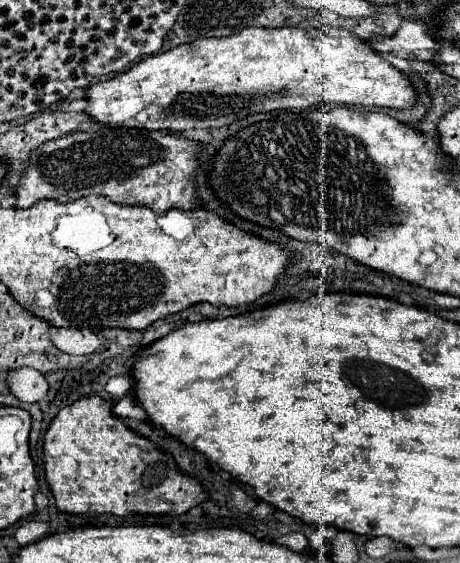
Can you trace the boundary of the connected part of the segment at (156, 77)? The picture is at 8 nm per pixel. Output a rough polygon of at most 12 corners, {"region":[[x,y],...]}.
{"region":[[247,27],[87,89],[95,121],[213,129],[417,89],[343,27]]}

